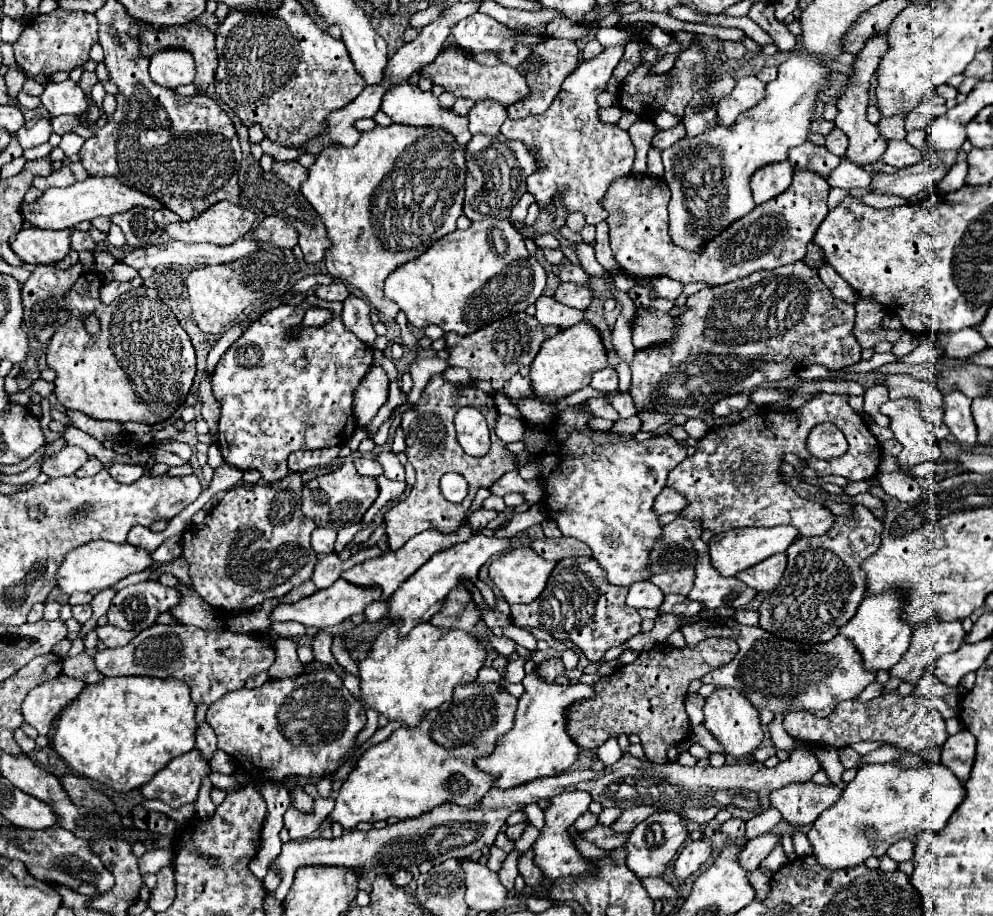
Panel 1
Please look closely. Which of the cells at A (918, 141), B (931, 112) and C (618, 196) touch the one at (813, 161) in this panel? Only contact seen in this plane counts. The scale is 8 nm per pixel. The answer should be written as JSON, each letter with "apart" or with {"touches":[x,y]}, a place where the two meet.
{"A":"apart","B":"apart","C":{"touches":[812,172]}}

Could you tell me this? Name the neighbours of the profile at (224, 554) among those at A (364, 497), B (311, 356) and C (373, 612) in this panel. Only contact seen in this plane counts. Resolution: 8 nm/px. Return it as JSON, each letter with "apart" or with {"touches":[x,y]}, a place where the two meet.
{"A":{"touches":[301,510]},"B":{"touches":[275,481]},"C":"apart"}

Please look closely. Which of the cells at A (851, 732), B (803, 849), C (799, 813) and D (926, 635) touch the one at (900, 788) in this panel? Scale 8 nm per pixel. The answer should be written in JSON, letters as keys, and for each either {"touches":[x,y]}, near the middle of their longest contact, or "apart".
{"A":{"touches":[909,766]},"B":{"touches":[810,843]},"C":{"touches":[828,807]},"D":"apart"}

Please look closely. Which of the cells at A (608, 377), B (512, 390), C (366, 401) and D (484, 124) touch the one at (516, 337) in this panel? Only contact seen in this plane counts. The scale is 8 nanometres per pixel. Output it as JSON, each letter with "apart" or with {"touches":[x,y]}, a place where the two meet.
{"A":"apart","B":{"touches":[509,379]},"C":"apart","D":"apart"}

